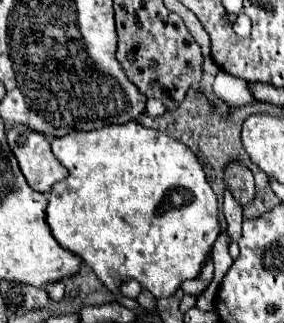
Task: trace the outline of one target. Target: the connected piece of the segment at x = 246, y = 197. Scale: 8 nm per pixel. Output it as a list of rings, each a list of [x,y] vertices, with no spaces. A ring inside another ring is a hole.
[[[239,163],[227,165],[225,185],[227,185],[227,189],[233,193],[235,201],[237,201],[241,207],[251,205],[251,201],[255,199],[253,173],[251,173],[245,165],[239,165]]]

